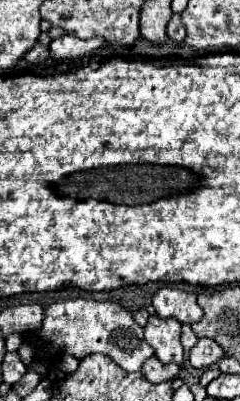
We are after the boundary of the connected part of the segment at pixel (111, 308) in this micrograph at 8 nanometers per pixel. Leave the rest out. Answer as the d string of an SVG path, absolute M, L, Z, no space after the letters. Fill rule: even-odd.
M69 299L69 301L57 301L49 307L45 307L45 319L43 319L43 325L37 333L33 335L27 335L27 339L35 345L35 361L33 361L33 369L41 375L45 373L45 363L49 363L51 357L59 357L59 355L73 355L75 359L83 359L87 355L93 355L93 353L101 353L101 355L107 355L111 357L117 365L121 365L125 371L139 371L141 365L145 363L145 359L149 359L153 355L153 347L145 341L143 337L143 327L139 327L131 313L127 309L123 309L119 303L113 303L113 301L95 301L95 299Z

